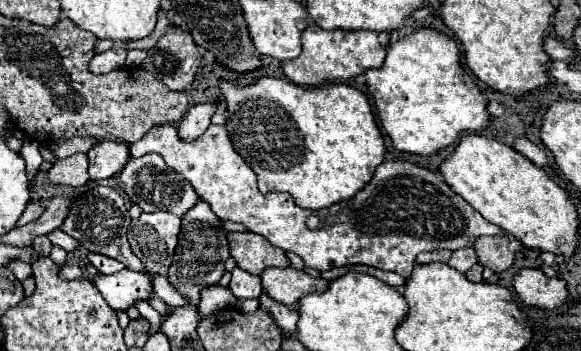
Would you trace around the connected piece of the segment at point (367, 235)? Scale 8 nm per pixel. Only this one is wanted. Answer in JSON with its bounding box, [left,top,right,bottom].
[131,124,505,278]

